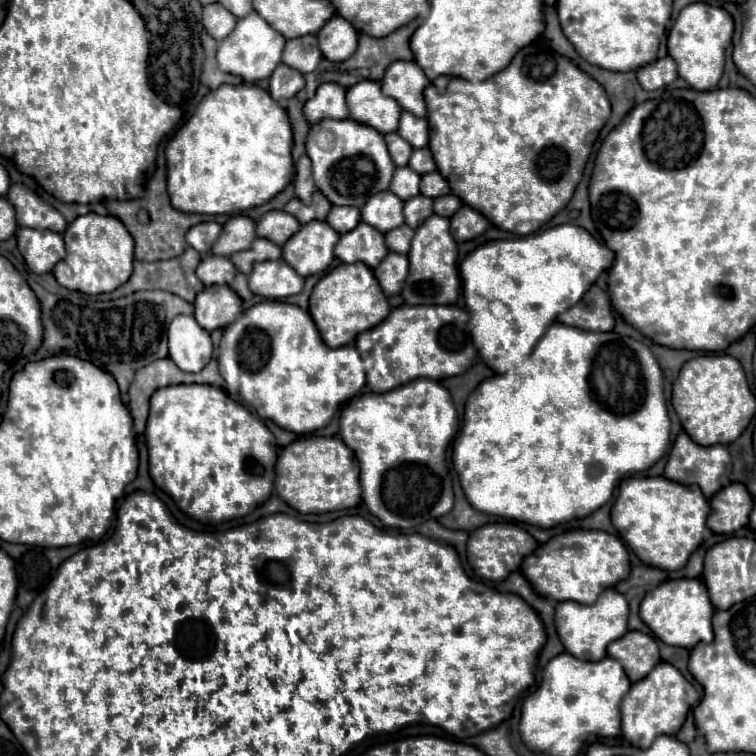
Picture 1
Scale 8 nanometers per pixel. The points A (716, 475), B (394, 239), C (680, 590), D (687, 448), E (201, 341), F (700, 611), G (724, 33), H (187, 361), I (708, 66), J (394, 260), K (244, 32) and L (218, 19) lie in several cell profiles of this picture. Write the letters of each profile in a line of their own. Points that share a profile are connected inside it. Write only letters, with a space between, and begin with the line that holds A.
A D
B
C F
E H
G I
J
K
L

